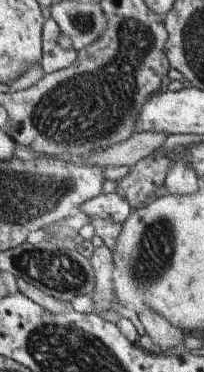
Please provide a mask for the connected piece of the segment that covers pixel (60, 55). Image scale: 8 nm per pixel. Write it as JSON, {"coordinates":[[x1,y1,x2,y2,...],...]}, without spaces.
{"coordinates":[[46,19,42,30,42,57,40,65,44,73,50,73,67,65,74,63,77,50,73,47,64,49,58,42,60,39,60,28,52,19]]}

